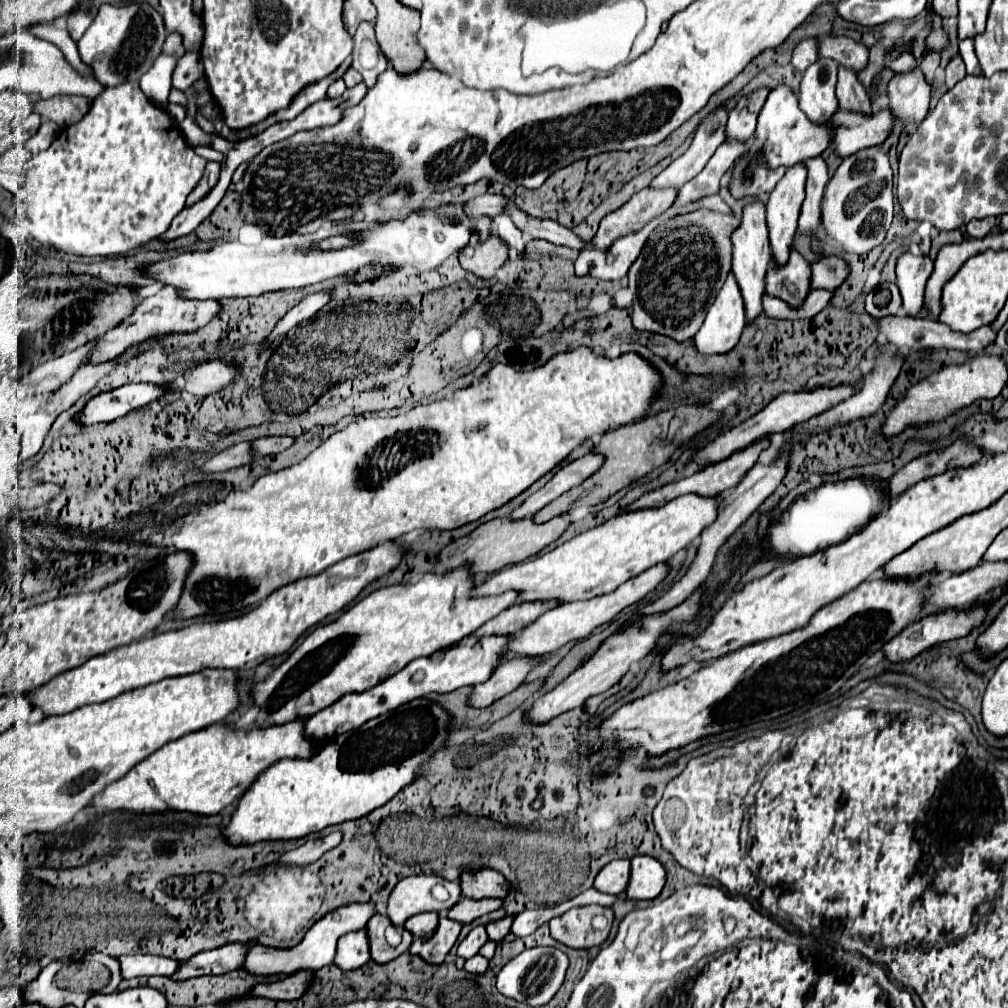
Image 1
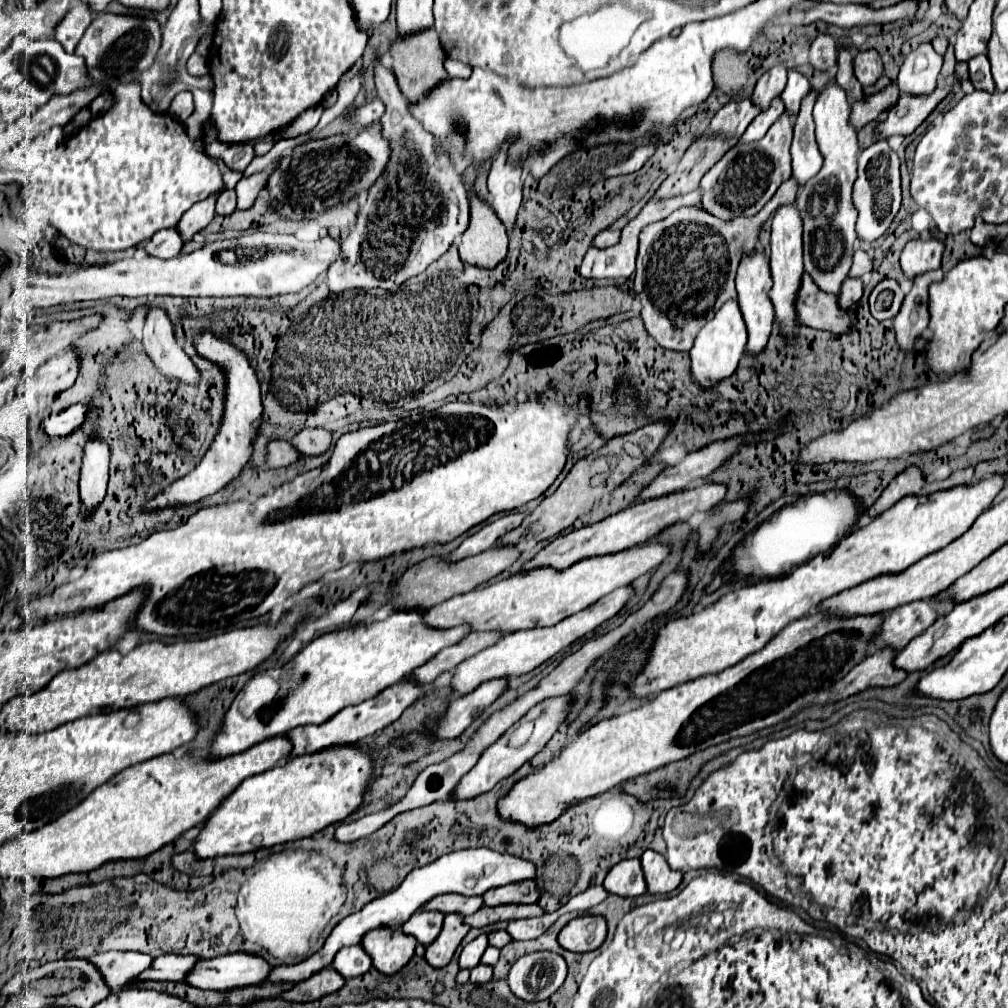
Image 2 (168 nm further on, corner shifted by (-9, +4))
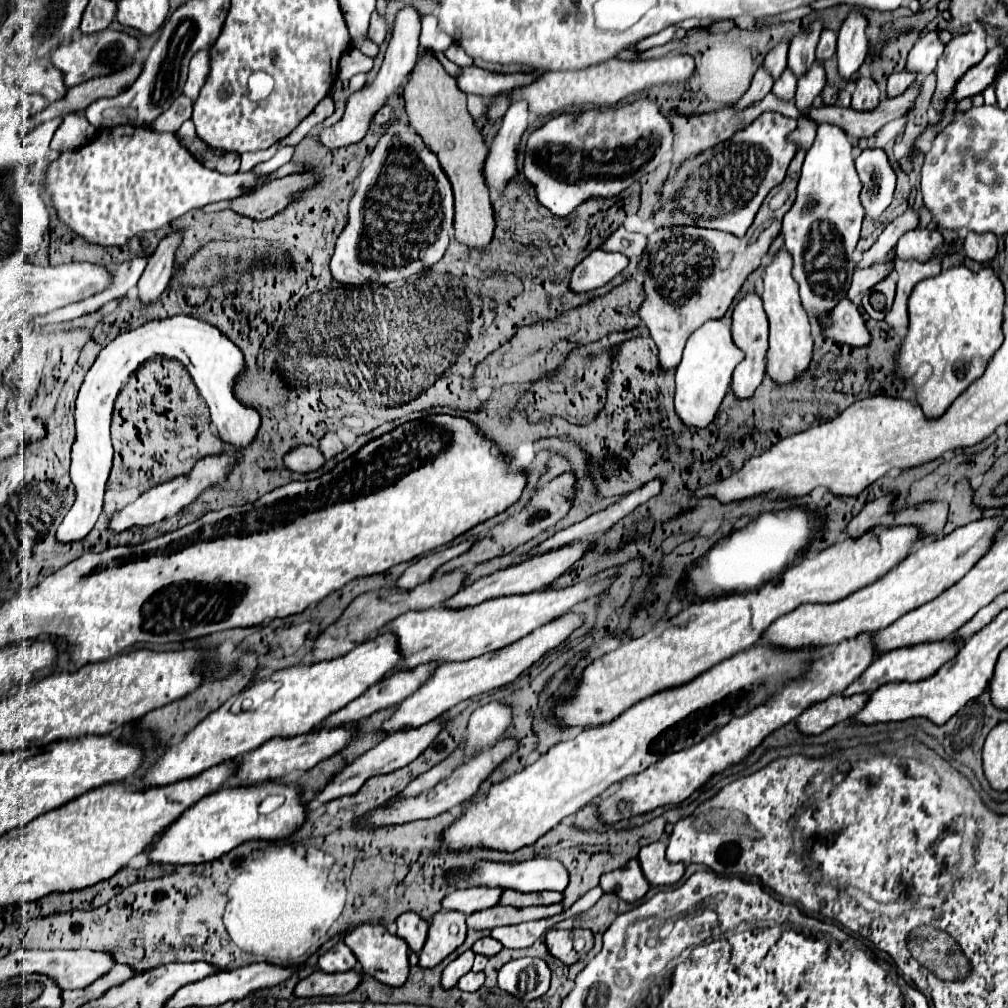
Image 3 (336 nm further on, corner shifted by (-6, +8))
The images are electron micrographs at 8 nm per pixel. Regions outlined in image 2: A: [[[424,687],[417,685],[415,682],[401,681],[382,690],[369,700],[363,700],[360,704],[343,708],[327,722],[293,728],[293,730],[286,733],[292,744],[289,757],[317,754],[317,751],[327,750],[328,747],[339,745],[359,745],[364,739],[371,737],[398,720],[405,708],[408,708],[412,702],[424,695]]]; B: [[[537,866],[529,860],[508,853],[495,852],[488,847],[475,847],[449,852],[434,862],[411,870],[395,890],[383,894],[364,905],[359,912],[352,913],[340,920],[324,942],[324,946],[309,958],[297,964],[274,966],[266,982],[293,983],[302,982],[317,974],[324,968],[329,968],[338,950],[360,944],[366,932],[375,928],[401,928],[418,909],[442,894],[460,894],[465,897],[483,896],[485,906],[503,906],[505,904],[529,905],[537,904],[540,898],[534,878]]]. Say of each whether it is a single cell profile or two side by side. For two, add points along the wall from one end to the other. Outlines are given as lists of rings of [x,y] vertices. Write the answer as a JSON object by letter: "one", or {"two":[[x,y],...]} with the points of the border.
{"A":"one","B":{"two":[[533,881],[527,879],[493,887],[488,889],[483,895]]}}

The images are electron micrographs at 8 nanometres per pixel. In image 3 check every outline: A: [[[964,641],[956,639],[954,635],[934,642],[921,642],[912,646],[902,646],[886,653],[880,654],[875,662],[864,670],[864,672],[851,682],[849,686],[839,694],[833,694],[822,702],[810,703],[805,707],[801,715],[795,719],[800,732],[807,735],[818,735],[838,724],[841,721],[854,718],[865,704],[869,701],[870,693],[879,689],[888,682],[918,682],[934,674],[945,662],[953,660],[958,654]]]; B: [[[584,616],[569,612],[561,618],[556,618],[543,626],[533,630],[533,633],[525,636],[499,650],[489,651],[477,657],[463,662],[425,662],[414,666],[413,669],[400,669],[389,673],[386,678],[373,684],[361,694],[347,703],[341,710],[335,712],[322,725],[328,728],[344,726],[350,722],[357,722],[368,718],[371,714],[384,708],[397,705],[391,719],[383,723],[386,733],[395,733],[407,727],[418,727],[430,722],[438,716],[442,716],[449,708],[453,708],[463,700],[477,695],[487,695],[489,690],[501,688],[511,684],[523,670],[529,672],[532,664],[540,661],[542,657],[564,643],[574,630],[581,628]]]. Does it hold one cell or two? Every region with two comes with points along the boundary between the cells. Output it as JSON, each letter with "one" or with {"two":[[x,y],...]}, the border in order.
{"A":{"two":[[870,692],[860,691],[850,695],[842,693]]},"B":{"two":[[440,663],[416,690],[397,705]]}}

